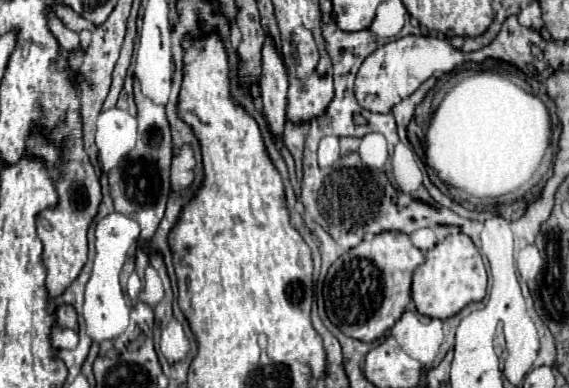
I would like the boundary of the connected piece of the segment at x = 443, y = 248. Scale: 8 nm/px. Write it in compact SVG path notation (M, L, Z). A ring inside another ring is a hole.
M464 233L448 235L434 249L426 251L426 263L416 267L414 271L412 299L416 303L418 313L426 317L448 319L456 315L460 309L464 309L468 303L482 301L484 295L486 295L486 267L476 245Z

